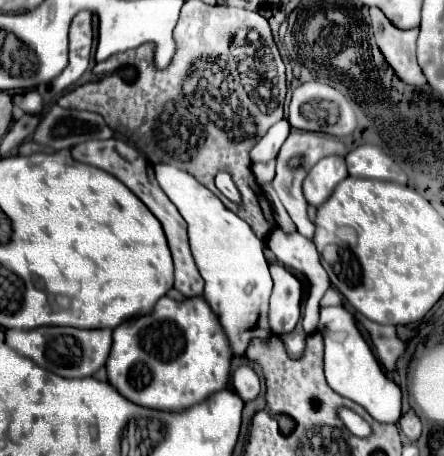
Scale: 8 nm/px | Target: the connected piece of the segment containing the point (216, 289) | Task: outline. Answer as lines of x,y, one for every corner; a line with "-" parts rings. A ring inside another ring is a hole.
165,163
155,165
155,177
161,189
175,203
175,207
189,225
187,231
189,231
191,253
201,277
205,279
205,293
203,293
205,301
217,313
233,345
235,355
245,355
245,349
253,337
267,339
273,335
267,323
267,305
273,281
269,275
269,263
265,261
265,241
263,241
263,255
257,247
257,251
251,251
249,257
245,253
245,239
241,237
243,235
241,219
233,211
229,211
215,193
203,187
193,175
173,165

